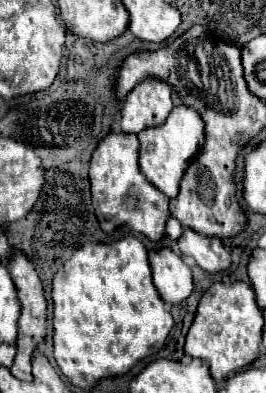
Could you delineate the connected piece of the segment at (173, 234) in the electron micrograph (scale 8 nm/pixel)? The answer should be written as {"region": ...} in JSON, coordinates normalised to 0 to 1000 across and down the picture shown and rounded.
{"region":[[[639,555],[632,570],[624,570],[624,601],[632,601],[632,611],[662,616],[662,611],[684,601],[684,590],[692,590],[684,570],[677,570],[662,555]]]}

